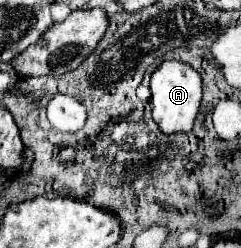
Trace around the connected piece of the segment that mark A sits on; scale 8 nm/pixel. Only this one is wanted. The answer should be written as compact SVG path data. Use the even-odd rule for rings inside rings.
M165 60L151 76L151 92L153 92L151 96L153 120L159 124L161 132L181 134L193 130L193 122L201 106L201 76L197 70L177 60Z

